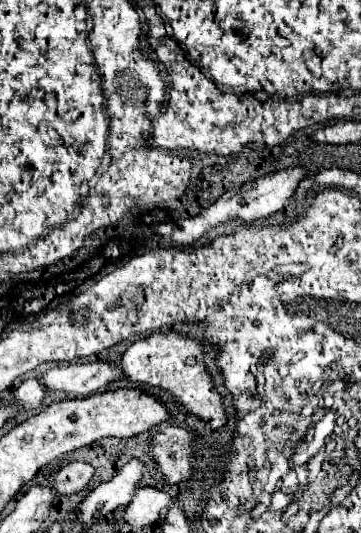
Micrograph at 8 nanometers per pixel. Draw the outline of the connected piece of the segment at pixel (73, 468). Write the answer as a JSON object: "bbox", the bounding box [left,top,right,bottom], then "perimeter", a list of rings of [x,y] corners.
{"bbox":[54,462,96,494],"perimeter":[[[70,462],[70,464],[62,466],[56,472],[54,486],[62,494],[78,494],[78,492],[82,492],[84,488],[90,486],[94,474],[96,474],[96,468],[92,464],[88,464],[88,462]]]}

